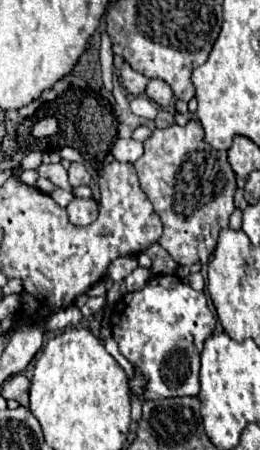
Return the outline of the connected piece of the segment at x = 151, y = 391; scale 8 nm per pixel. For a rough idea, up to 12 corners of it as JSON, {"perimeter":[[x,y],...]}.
{"perimeter":[[154,275],[112,311],[144,399],[198,395],[204,291]]}

